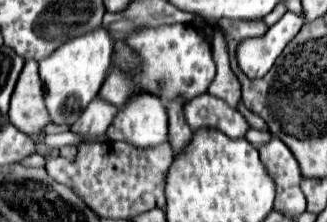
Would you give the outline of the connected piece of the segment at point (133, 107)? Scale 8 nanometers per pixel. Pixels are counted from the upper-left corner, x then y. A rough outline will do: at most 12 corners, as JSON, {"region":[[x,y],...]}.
{"region":[[140,95],[106,133],[140,149],[166,143],[166,105]]}

